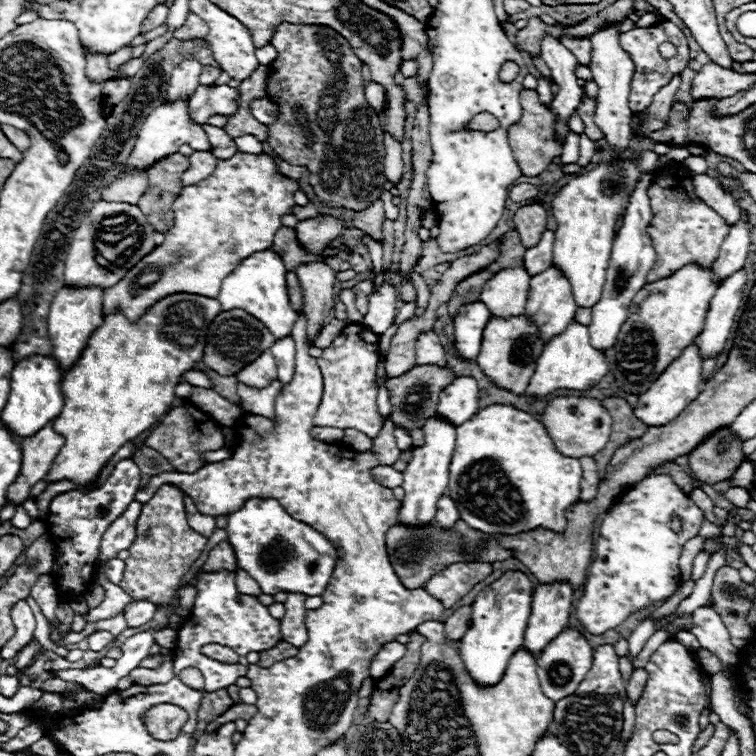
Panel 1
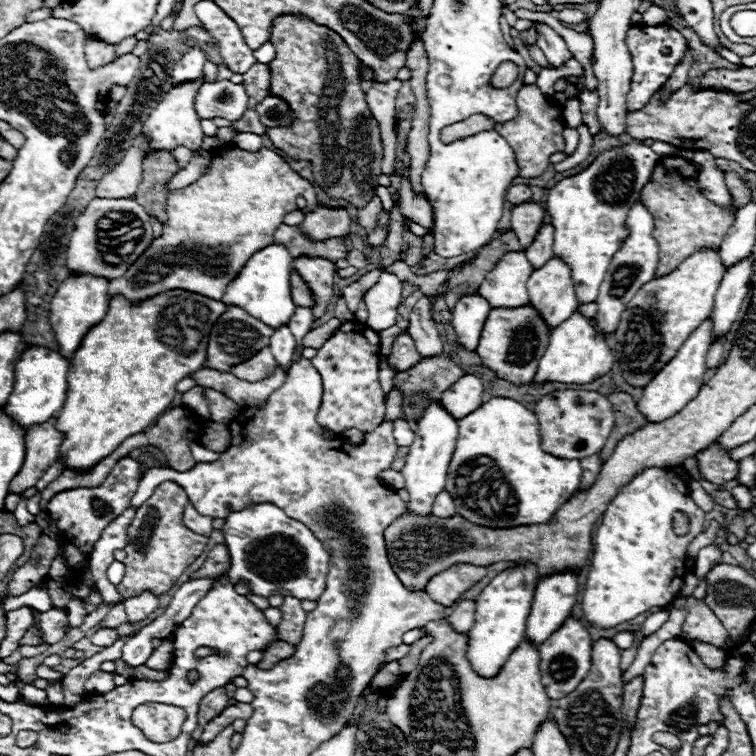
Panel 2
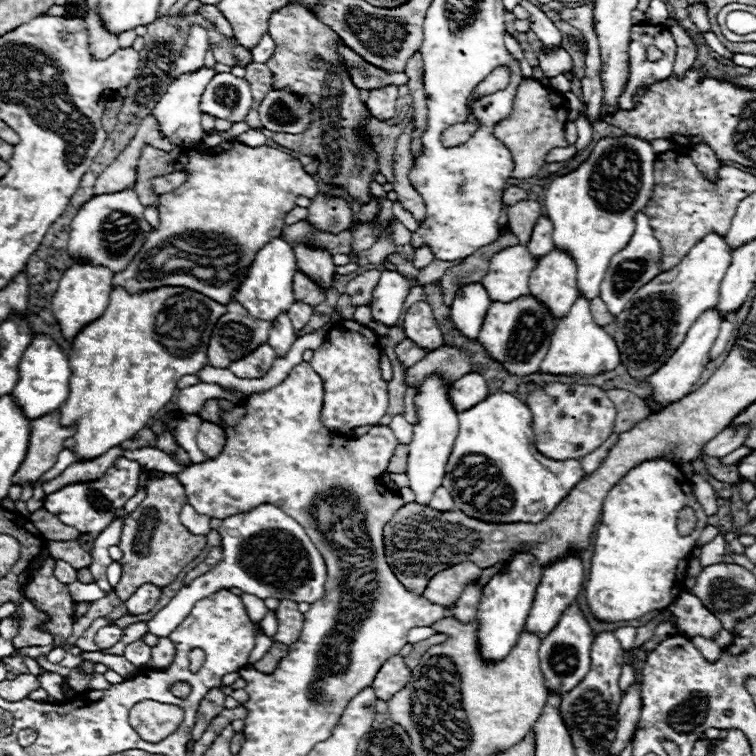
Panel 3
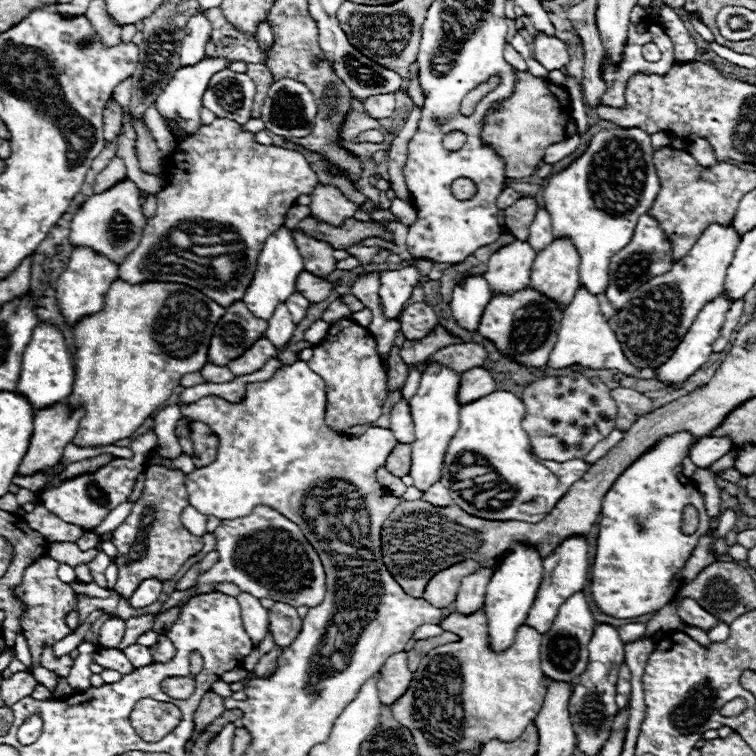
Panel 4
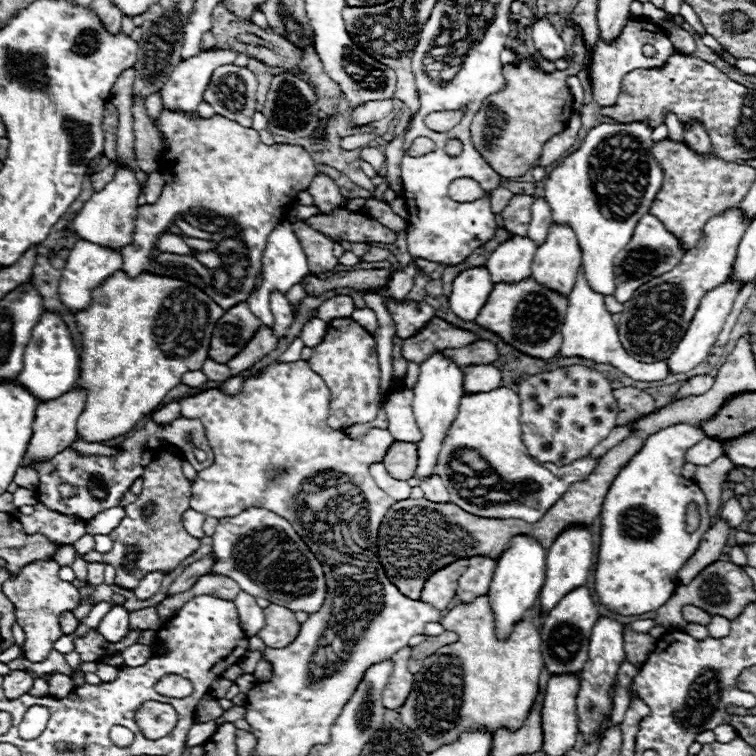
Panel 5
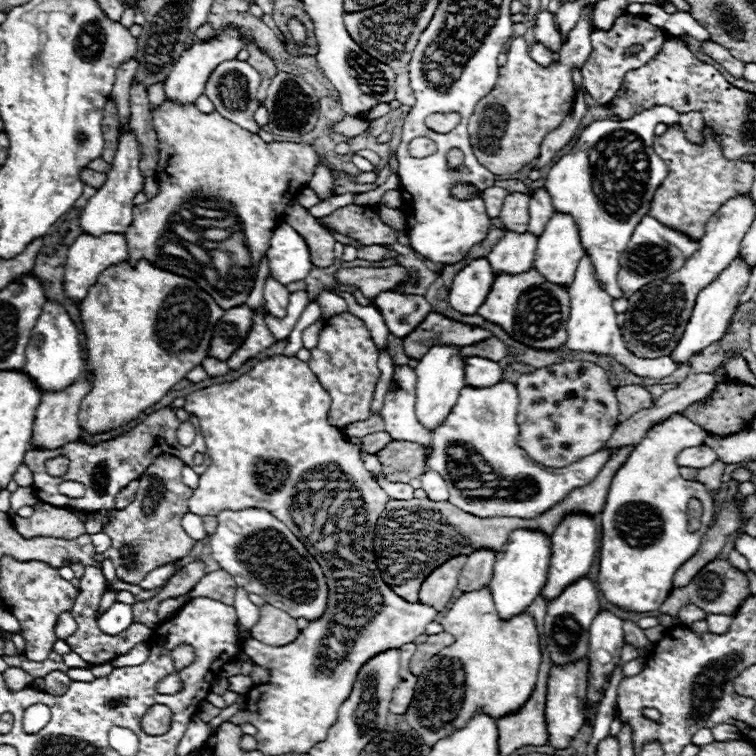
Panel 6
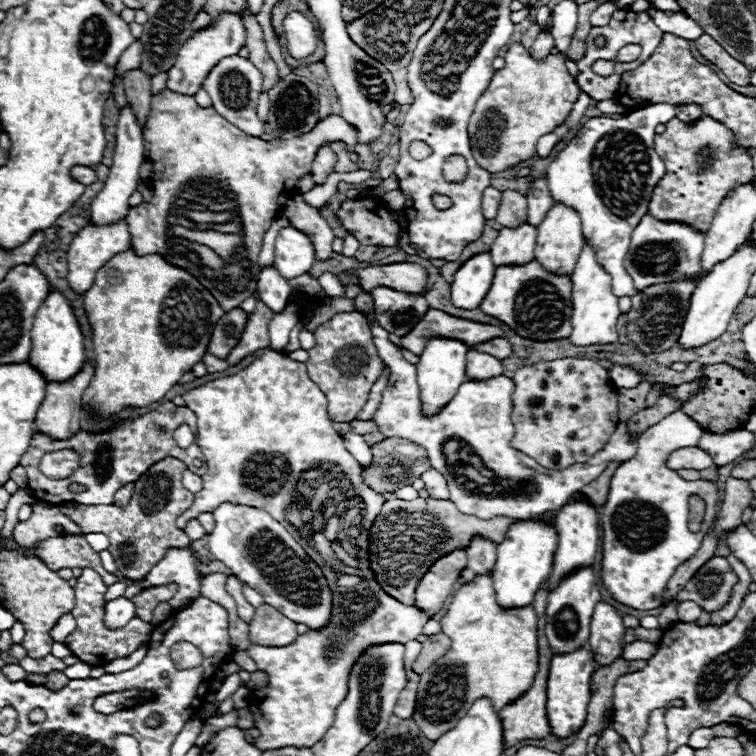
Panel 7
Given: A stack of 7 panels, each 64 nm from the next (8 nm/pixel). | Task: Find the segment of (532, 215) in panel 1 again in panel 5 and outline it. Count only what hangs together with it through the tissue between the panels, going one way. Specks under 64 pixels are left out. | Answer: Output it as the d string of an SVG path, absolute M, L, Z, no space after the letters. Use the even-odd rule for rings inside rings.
M516 194L516 198L512 198L508 202L508 206L502 210L502 218L504 218L504 228L512 234L518 236L526 236L528 230L528 222L530 222L530 206L532 206L534 198L526 196L526 194Z

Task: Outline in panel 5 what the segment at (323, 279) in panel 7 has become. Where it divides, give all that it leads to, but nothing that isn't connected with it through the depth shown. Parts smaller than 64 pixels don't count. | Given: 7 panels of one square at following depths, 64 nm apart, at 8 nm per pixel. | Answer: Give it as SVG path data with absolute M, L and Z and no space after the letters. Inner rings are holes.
M354 308L352 318L356 318L356 322L360 322L370 334L374 334L374 332L378 330L376 314L374 314L374 310L370 310L370 308ZM402 376L388 394L384 402L384 412L388 418L388 430L396 442L420 442L422 432L416 426L414 414L412 414L412 398L414 392L406 388L404 384L406 376ZM506 386L462 396L456 420L444 436L434 470L444 486L448 484L452 504L482 518L520 518L536 522L574 482L584 482L594 472L598 458L590 456L552 470L530 458L520 438L522 430L518 418L520 398Z

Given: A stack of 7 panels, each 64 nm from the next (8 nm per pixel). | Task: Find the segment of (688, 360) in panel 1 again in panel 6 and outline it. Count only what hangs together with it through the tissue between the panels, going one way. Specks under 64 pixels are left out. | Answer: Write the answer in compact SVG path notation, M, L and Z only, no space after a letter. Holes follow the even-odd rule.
M738 256L736 262L730 262L726 270L722 270L718 276L716 276L716 282L710 282L706 288L702 288L696 296L696 304L694 304L694 310L692 310L692 316L686 324L686 330L676 346L676 350L672 352L672 358L680 364L684 364L690 356L694 354L700 354L706 346L718 342L724 332L726 332L726 326L730 322L730 318L734 316L734 310L738 306L738 298L740 294L746 290L746 284L748 284L748 278L750 278L750 266Z

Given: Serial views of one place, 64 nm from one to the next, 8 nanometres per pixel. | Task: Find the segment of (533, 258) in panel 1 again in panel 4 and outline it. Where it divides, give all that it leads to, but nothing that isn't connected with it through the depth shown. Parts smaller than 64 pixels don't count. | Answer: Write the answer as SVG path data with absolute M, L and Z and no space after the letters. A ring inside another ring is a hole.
M538 206L536 216L530 224L530 236L528 242L532 244L532 248L538 252L544 246L548 246L548 242L552 242L552 222L550 222L550 214L544 206Z

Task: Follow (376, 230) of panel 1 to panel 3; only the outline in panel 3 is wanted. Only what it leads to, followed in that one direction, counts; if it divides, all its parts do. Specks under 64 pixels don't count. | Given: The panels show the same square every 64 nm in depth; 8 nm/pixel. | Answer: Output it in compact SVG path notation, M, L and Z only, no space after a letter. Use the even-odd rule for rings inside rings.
M370 200L368 204L364 204L362 208L360 208L360 212L358 212L358 220L360 222L370 222L370 220L374 220L378 216L378 202L376 200Z

